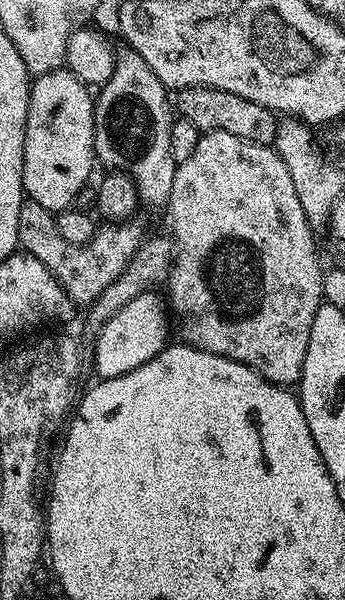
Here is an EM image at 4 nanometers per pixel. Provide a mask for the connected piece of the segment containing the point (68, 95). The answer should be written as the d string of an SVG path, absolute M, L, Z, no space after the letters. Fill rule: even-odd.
M65 67L45 72L30 85L22 190L49 212L57 214L71 207L81 194L90 171L96 168L94 102L91 89Z

